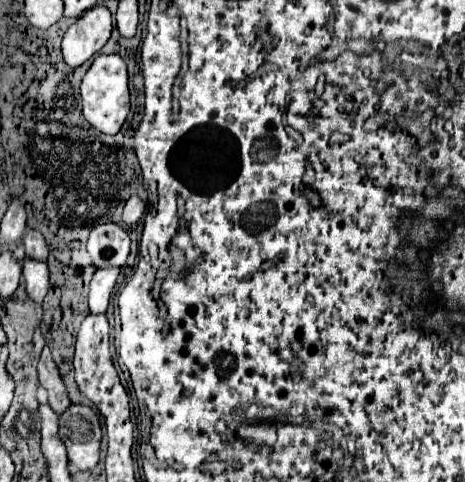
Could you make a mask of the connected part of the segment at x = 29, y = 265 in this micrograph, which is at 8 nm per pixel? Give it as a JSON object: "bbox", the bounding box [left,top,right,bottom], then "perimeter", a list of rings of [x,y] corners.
{"bbox":[23,259,49,303],"perimeter":[[[23,259],[23,277],[27,281],[31,299],[37,299],[37,303],[41,303],[41,299],[45,297],[45,293],[49,289],[49,269],[47,269],[47,263],[45,261]]]}

